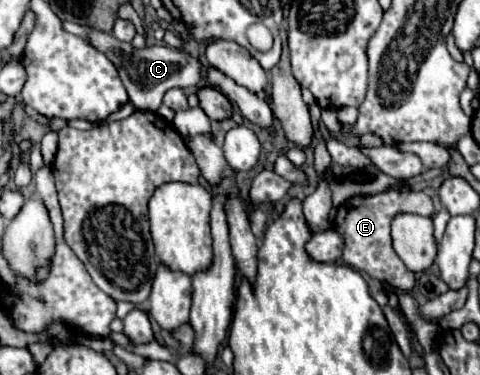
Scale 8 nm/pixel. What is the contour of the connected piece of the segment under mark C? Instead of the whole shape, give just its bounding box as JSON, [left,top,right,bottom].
[85,27,201,111]

